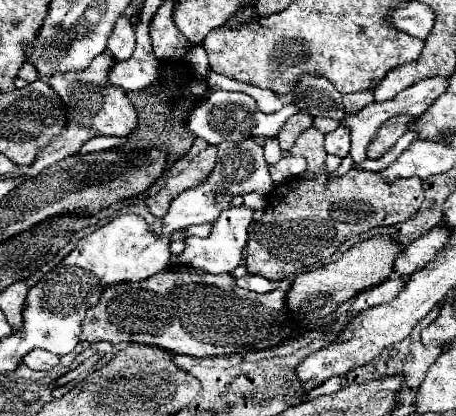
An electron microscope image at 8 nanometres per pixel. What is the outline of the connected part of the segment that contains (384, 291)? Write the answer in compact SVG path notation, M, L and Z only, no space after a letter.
M385 279L383 283L363 291L363 293L359 293L355 297L355 303L351 305L349 313L353 315L353 313L359 313L363 309L369 309L369 307L375 307L375 305L393 301L403 291L403 285L405 285L405 279Z

